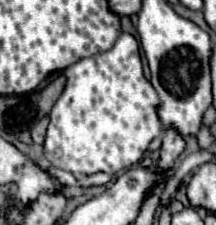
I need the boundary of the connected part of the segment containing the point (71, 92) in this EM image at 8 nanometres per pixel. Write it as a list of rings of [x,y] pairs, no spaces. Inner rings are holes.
[[[122,33],[110,51],[86,57],[70,65],[64,73],[68,77],[68,83],[50,113],[44,157],[52,165],[74,175],[92,175],[98,171],[112,175],[138,163],[148,151],[150,141],[162,133],[162,121],[158,119],[160,99],[152,83],[144,77],[138,41],[130,33]]]

